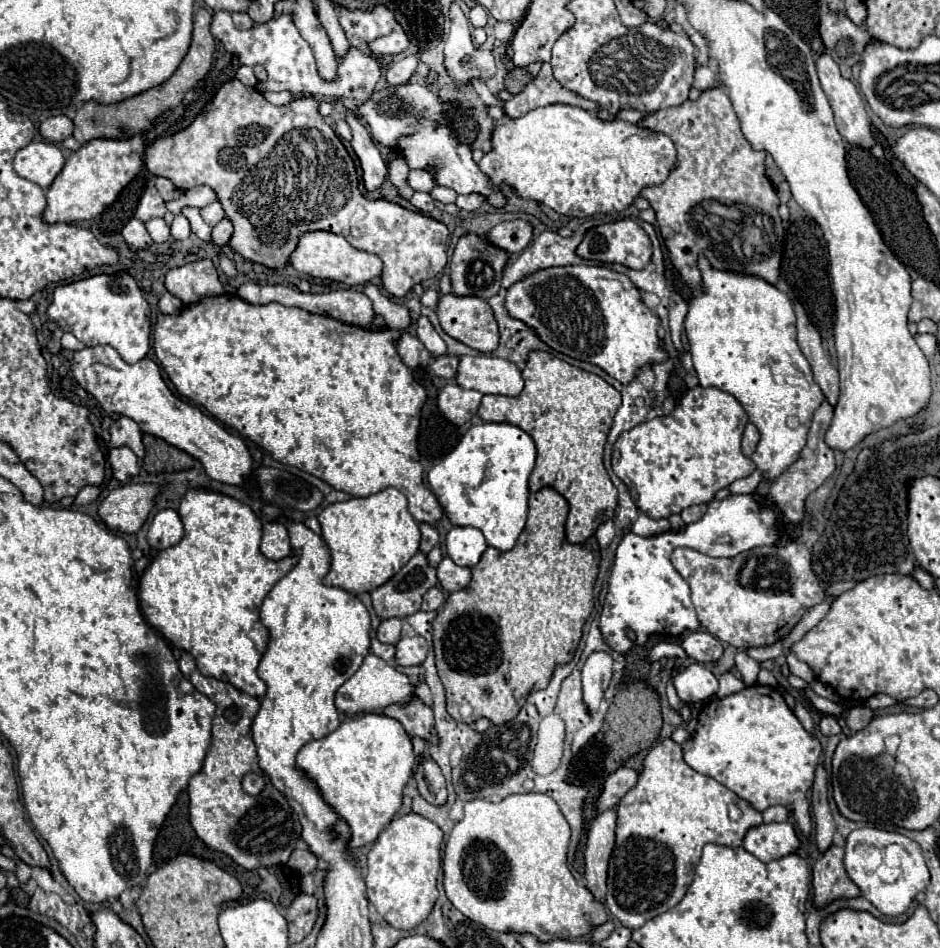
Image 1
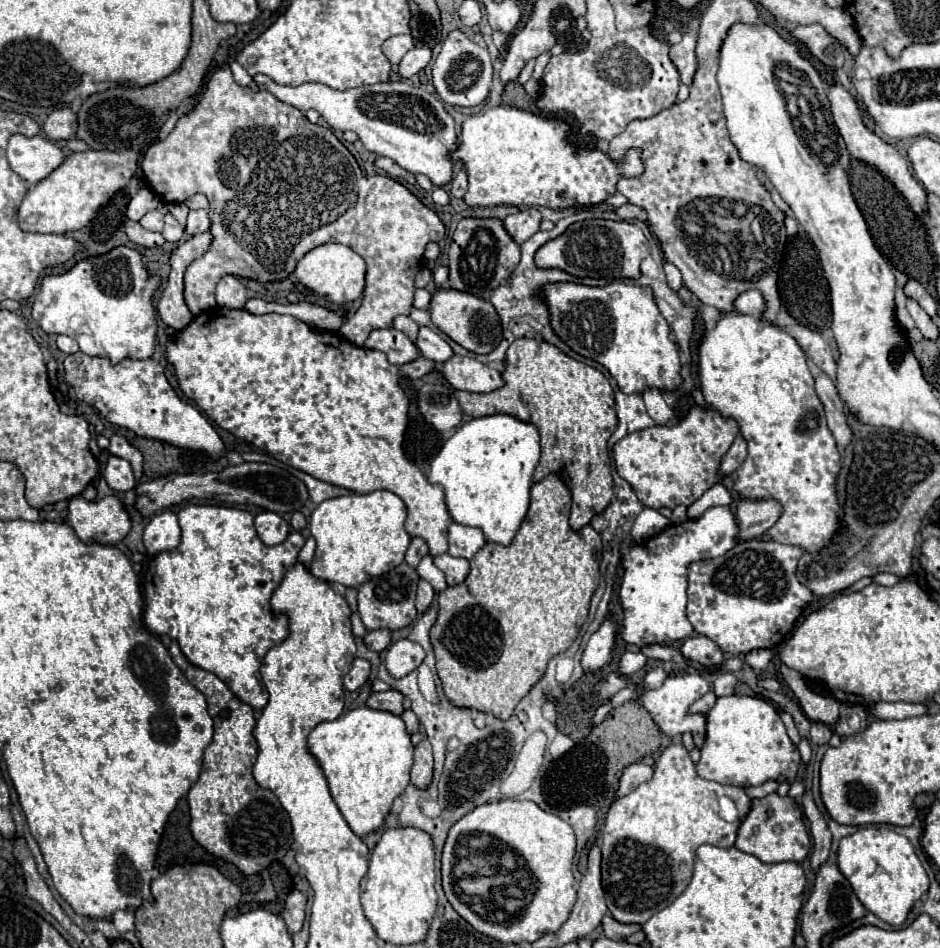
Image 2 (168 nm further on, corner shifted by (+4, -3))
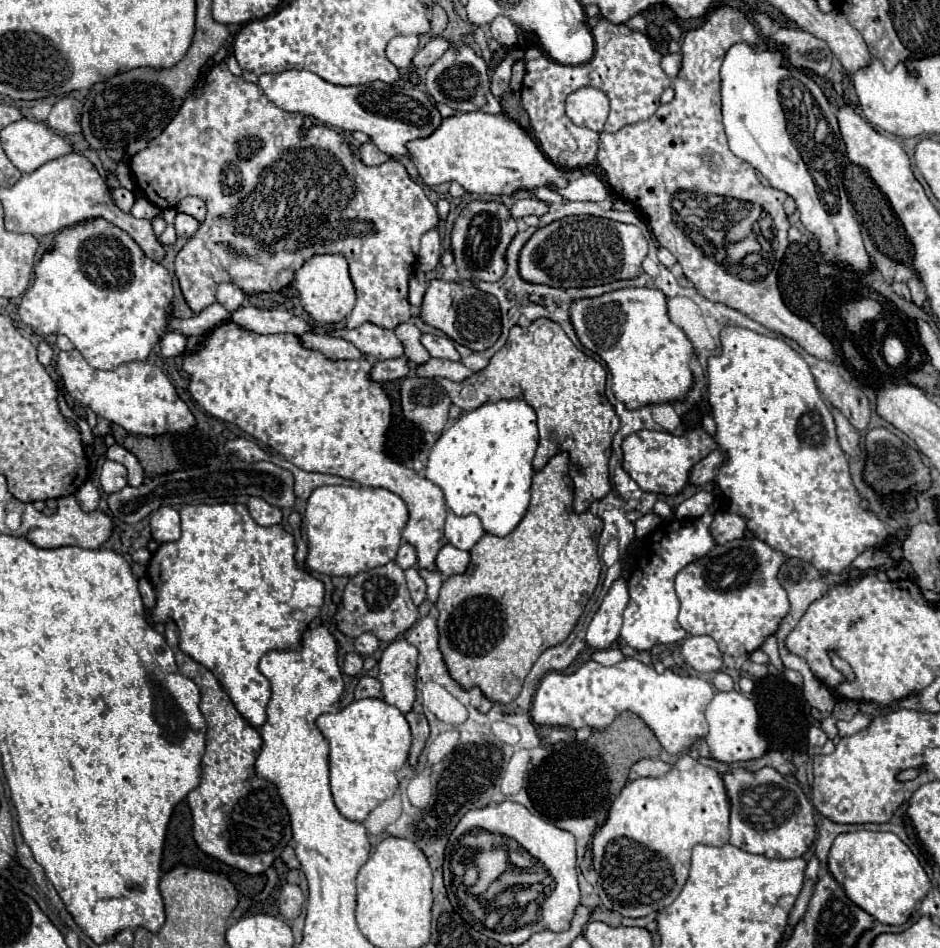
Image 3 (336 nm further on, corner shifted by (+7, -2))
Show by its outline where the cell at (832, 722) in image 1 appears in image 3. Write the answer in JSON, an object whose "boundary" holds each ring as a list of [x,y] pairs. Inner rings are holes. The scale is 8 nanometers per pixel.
{"boundary":[[[810,727],[810,731],[808,731],[808,741],[810,741],[812,747],[822,747],[822,745],[828,741],[828,737],[826,737],[826,733],[824,733],[820,727]]]}

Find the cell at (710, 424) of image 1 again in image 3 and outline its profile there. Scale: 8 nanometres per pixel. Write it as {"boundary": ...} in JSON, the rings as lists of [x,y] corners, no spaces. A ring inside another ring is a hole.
{"boundary":[[[702,427],[690,429],[680,437],[674,437],[668,431],[642,429],[626,437],[626,441],[622,443],[622,451],[624,451],[622,465],[630,473],[630,477],[640,485],[642,491],[678,495],[688,483],[690,469],[714,449],[718,449],[714,437],[710,437]]]}

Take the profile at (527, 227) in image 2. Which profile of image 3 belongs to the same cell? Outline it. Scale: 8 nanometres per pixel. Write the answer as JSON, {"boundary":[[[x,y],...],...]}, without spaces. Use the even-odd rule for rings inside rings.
{"boundary":[[[518,199],[518,201],[512,205],[510,213],[512,213],[514,219],[520,219],[520,217],[524,217],[524,215],[536,215],[536,217],[540,217],[540,215],[544,215],[548,209],[550,209],[550,207],[548,207],[544,201],[540,201],[540,199]]]}

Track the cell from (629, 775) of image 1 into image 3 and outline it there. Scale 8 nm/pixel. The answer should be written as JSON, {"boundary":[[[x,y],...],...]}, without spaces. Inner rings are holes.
{"boundary":[[[640,759],[630,769],[630,779],[638,777],[662,777],[672,769],[672,765],[660,761],[660,759]]]}

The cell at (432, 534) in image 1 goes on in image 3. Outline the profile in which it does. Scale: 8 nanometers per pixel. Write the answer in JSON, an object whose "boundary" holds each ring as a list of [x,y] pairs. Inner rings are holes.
{"boundary":[[[402,541],[402,543],[400,543],[400,549],[398,549],[398,555],[396,555],[394,561],[396,561],[402,569],[414,567],[414,565],[416,565],[416,549],[414,549],[410,543]]]}

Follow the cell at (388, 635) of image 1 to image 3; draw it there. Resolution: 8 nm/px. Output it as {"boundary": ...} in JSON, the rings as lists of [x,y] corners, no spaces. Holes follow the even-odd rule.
{"boundary":[[[362,633],[360,637],[354,639],[354,647],[362,657],[368,657],[378,649],[378,639],[372,633]]]}

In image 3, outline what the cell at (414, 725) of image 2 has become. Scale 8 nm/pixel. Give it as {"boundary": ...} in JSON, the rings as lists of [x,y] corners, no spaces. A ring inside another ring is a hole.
{"boundary":[[[396,639],[384,649],[378,663],[384,701],[402,713],[408,713],[416,699],[416,659],[418,649],[404,639]]]}

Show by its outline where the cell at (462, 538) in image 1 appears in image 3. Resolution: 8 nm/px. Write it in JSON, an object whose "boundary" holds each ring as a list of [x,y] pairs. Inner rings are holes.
{"boundary":[[[448,513],[448,519],[446,519],[446,539],[454,547],[470,551],[484,533],[486,531],[482,529],[482,523],[480,523],[480,519],[476,515],[460,517],[460,515]]]}

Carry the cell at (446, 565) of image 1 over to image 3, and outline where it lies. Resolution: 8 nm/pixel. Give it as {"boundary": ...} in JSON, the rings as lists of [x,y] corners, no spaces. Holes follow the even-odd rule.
{"boundary":[[[450,543],[440,549],[438,559],[436,559],[436,567],[444,577],[464,573],[468,563],[470,563],[470,553],[468,551],[460,551]]]}

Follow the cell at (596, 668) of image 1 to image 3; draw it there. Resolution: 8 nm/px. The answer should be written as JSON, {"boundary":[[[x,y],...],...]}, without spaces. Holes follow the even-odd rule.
{"boundary":[[[620,577],[608,589],[602,605],[588,625],[586,643],[592,649],[608,649],[618,639],[622,627],[622,611],[626,609],[628,601],[628,581]]]}

